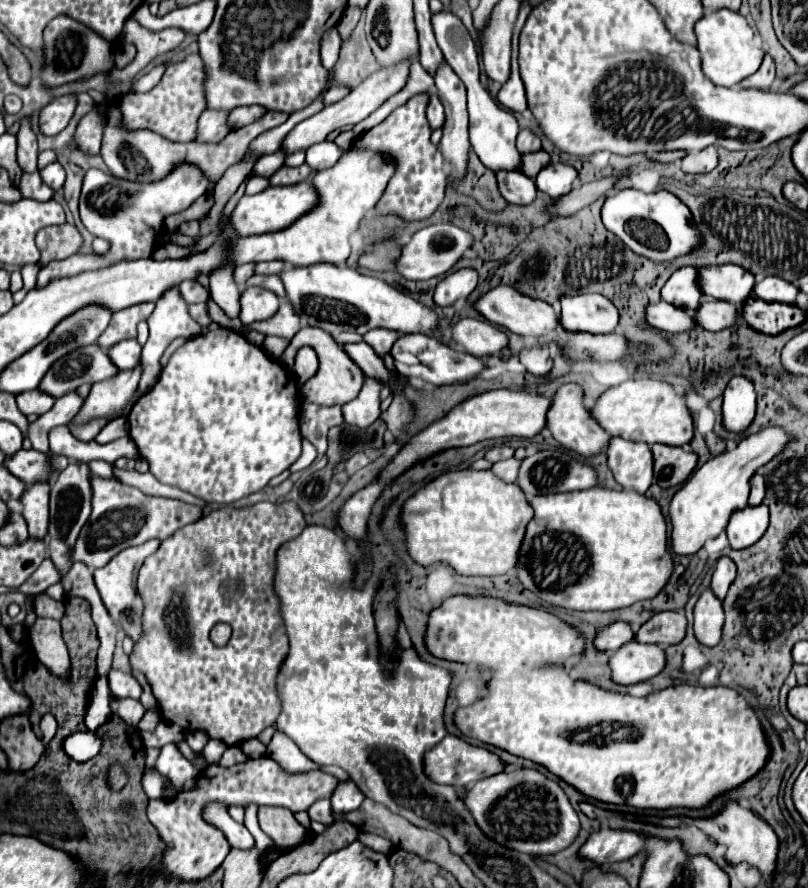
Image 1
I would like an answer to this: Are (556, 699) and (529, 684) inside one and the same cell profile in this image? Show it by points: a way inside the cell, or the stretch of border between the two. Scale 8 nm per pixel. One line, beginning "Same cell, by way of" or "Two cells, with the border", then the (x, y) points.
Same cell, by way of (543, 689)

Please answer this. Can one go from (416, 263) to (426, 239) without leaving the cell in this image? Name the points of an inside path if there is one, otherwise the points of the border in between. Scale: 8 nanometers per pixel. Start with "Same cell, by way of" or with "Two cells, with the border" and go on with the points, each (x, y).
Same cell, by way of (424, 251)

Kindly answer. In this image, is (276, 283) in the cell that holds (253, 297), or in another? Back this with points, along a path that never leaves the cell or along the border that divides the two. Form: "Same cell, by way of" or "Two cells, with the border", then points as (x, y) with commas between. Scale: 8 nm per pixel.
Two cells, with the border (241, 291), (244, 291), (245, 289), (251, 287), (265, 288), (266, 290), (271, 290), (272, 292), (275, 292), (280, 297), (281, 301)

